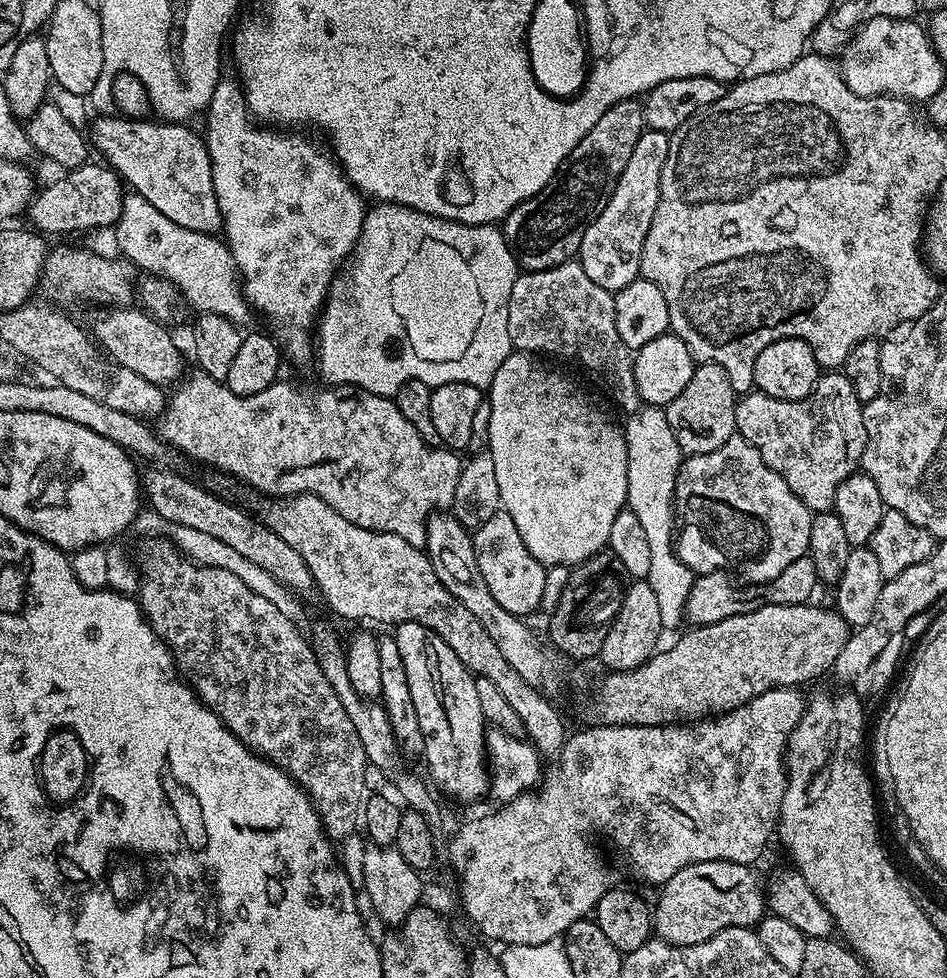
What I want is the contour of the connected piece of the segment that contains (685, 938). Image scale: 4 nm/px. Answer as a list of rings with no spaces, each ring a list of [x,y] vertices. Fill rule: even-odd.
[[[715,860],[714,862],[698,862],[678,870],[674,878],[667,880],[659,889],[660,897],[654,900],[652,913],[652,927],[655,935],[668,944],[694,946],[698,942],[706,942],[727,928],[737,926],[757,925],[766,912],[766,896],[758,885],[753,869],[747,864],[735,864],[729,860]]]

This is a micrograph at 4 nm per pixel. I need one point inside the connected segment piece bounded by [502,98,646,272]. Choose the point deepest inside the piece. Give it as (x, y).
(546, 230)

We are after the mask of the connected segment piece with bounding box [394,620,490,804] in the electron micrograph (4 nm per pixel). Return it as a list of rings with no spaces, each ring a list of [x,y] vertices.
[[[407,620],[404,624],[395,625],[394,639],[398,642],[398,654],[402,654],[402,666],[406,666],[406,682],[410,682],[410,702],[414,702],[418,726],[424,739],[422,760],[428,763],[428,772],[433,780],[431,783],[464,804],[487,797],[490,792],[490,764],[486,759],[486,721],[482,706],[478,703],[476,677],[460,661],[458,654],[454,654],[454,650],[450,650],[450,646],[446,646],[446,642],[438,638],[438,634],[418,622]]]

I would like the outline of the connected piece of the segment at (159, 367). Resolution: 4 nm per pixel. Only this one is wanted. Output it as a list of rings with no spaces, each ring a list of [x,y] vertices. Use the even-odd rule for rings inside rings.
[[[112,306],[104,312],[90,327],[91,335],[94,337],[95,343],[115,363],[121,364],[126,370],[134,370],[134,374],[139,374],[141,378],[146,378],[146,382],[154,382],[161,386],[172,386],[177,383],[185,375],[184,360],[180,357],[178,349],[172,345],[172,336],[163,328],[161,321],[157,317],[149,314],[147,311],[132,308],[133,306]]]

